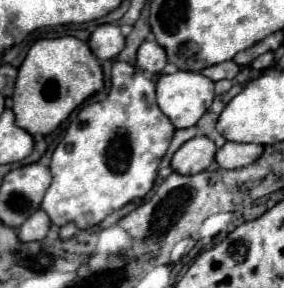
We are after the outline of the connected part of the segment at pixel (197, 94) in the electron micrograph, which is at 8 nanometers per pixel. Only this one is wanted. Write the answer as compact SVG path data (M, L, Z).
M177 71L157 81L157 105L175 129L197 125L213 103L213 81L201 73Z

